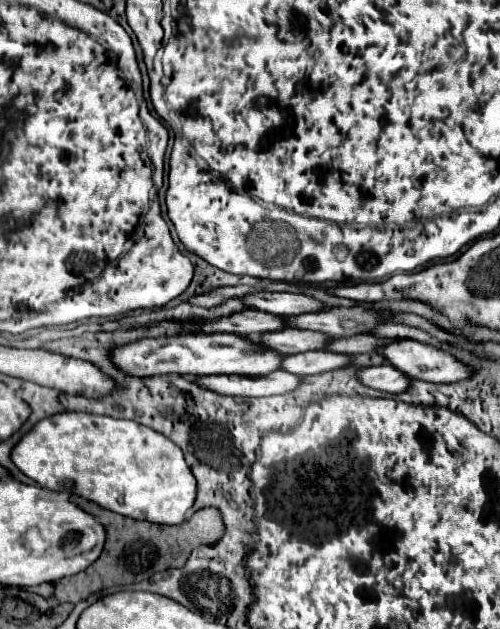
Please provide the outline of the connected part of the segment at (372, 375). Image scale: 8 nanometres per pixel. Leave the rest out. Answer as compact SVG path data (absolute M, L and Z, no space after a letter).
M380 365L380 367L362 369L360 381L368 387L374 387L386 393L404 393L410 387L412 379L392 365Z

